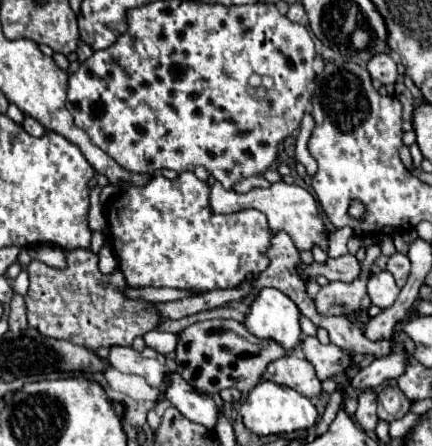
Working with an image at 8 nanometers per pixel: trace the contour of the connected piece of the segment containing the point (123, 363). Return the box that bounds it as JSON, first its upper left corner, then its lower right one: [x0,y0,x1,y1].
[108,345,170,389]

